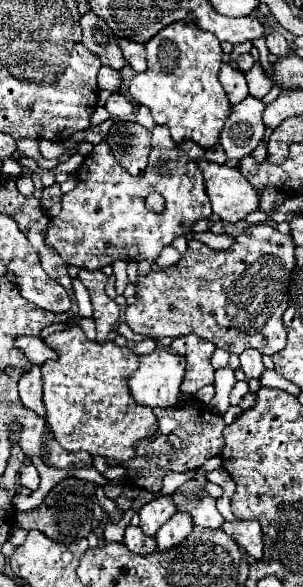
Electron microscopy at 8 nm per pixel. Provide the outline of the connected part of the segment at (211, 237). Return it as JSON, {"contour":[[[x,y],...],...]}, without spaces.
{"contour":[[[212,231],[192,233],[192,239],[202,241],[206,247],[210,247],[210,249],[214,249],[214,251],[220,251],[220,249],[226,249],[226,247],[232,245],[232,237],[230,237],[230,235],[214,235]]]}

